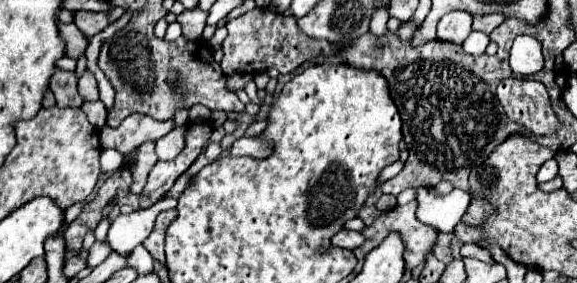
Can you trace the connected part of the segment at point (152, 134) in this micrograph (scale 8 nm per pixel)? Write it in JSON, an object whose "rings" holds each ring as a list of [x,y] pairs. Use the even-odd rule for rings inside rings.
{"rings":[[[134,113],[123,119],[123,123],[117,129],[105,125],[99,131],[99,137],[103,149],[117,149],[121,155],[127,155],[145,141],[156,141],[173,129],[173,117],[164,122],[154,123],[151,116]]]}

